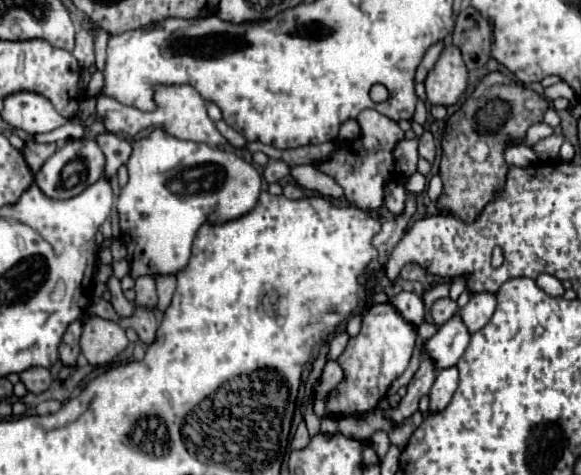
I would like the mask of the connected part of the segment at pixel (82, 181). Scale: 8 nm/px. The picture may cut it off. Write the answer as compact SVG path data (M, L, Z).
M77 139L77 141L67 141L61 149L55 151L53 157L47 159L47 163L41 167L41 171L35 175L37 185L41 191L53 199L69 199L79 195L87 185L93 185L105 169L105 155L101 147L97 145L95 139Z

